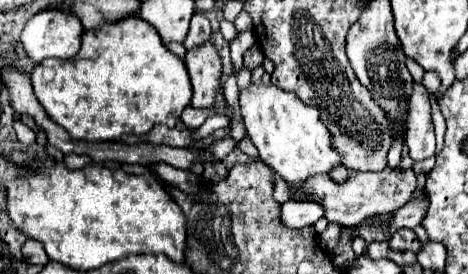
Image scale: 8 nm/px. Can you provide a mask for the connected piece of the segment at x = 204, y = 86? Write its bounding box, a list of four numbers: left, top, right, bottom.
[185,40,223,108]

